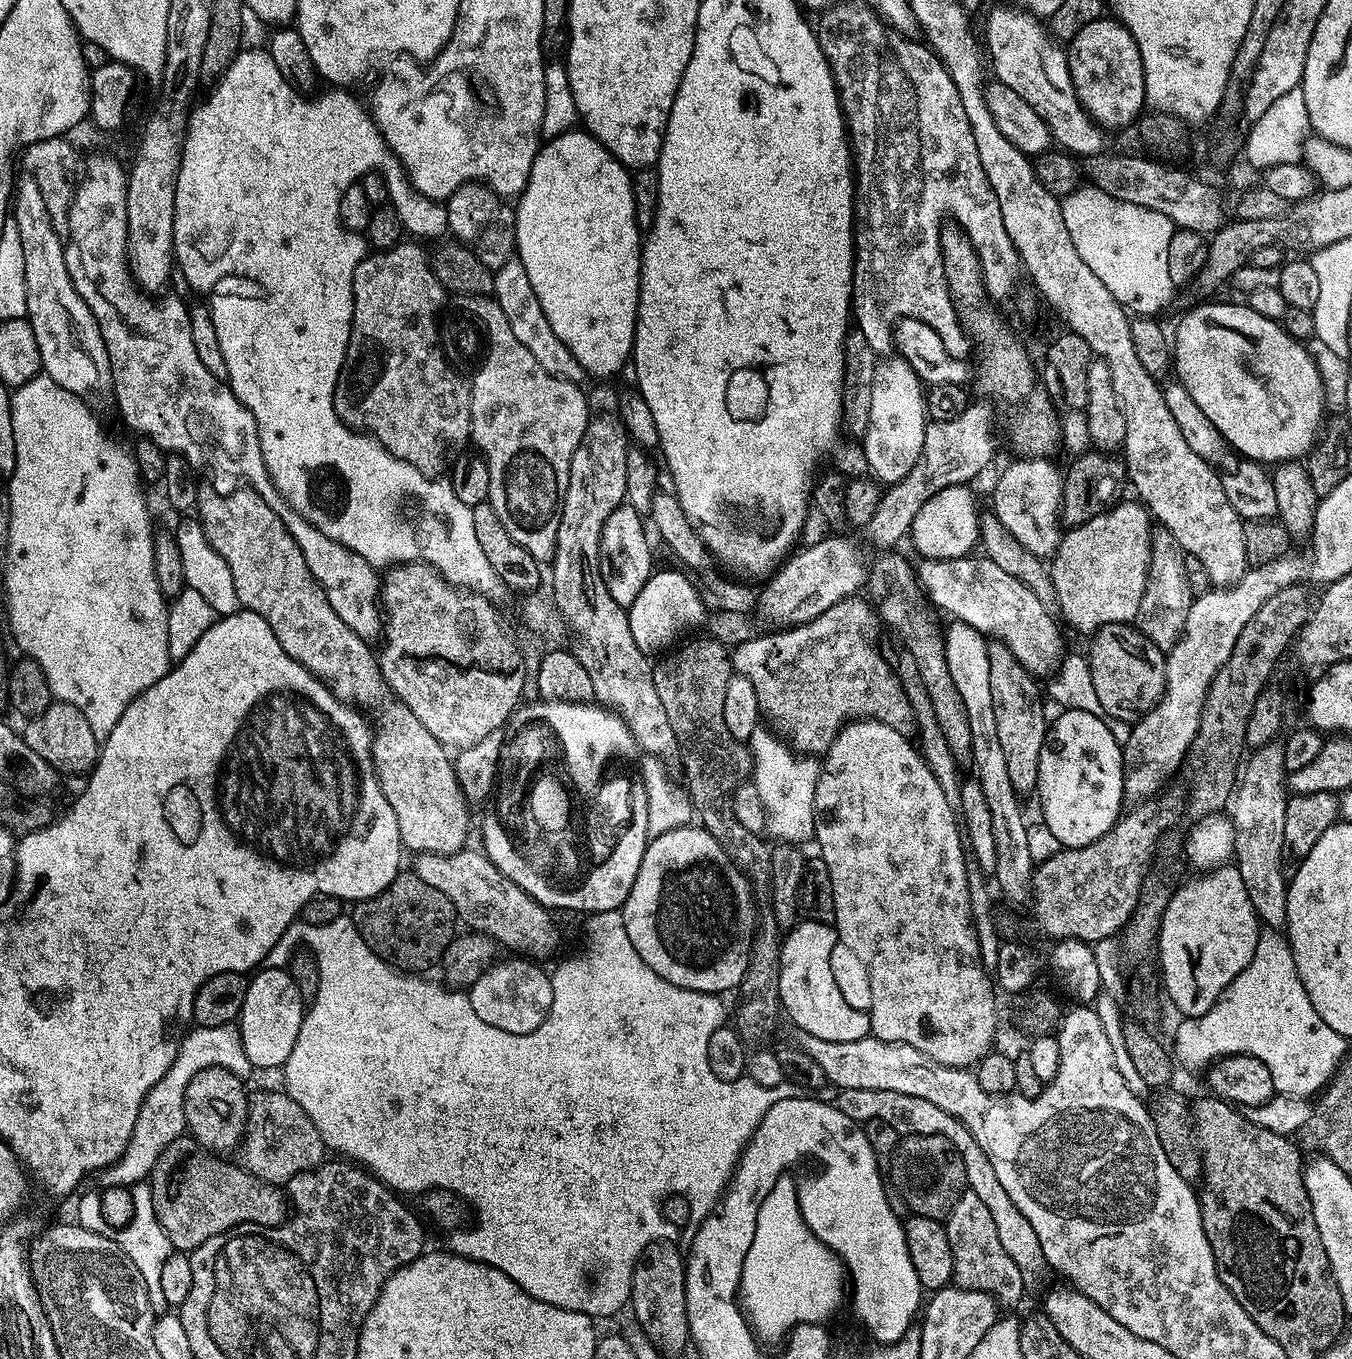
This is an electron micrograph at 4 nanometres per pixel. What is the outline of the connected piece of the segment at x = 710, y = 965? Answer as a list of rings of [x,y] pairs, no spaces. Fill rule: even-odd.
[[[685,826],[682,828],[670,830],[661,836],[653,836],[648,841],[648,848],[642,858],[642,866],[638,866],[638,878],[634,878],[634,886],[626,898],[622,909],[622,922],[626,926],[628,940],[634,942],[634,950],[666,982],[670,982],[679,988],[694,990],[695,992],[710,992],[713,994],[725,994],[731,990],[739,989],[741,982],[744,981],[744,975],[748,969],[748,960],[752,957],[753,941],[756,939],[756,930],[758,925],[758,900],[754,895],[754,885],[747,876],[741,872],[740,867],[718,846],[718,842],[709,834],[705,828],[699,826]]]

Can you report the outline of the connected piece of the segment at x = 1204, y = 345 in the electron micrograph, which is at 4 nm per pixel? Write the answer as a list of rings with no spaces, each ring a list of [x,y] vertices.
[[[1200,302],[1197,308],[1192,308],[1180,320],[1180,325],[1176,328],[1176,341],[1171,341],[1171,363],[1176,368],[1175,379],[1182,386],[1186,386],[1186,394],[1194,398],[1198,410],[1206,414],[1214,427],[1216,427],[1219,439],[1224,440],[1232,448],[1237,448],[1239,455],[1246,460],[1257,460],[1265,466],[1275,466],[1289,462],[1299,461],[1307,457],[1308,453],[1316,446],[1318,437],[1322,432],[1322,425],[1325,423],[1324,416],[1324,380],[1320,377],[1320,368],[1316,365],[1316,360],[1307,352],[1305,345],[1283,328],[1279,322],[1270,318],[1262,318],[1262,314],[1257,314],[1255,310],[1250,310],[1247,303],[1240,304],[1208,304],[1212,302]]]

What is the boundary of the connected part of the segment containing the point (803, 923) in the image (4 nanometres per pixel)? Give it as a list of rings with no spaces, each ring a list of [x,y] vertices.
[[[804,918],[797,923],[796,927],[791,929],[784,936],[784,946],[782,948],[782,962],[780,963],[780,1006],[785,1017],[788,1016],[801,1028],[800,1032],[805,1036],[813,1036],[814,1038],[822,1038],[826,1042],[858,1042],[858,1038],[866,1038],[872,1030],[872,1023],[867,1012],[859,1012],[854,1010],[854,1006],[850,1006],[850,1002],[846,1002],[846,998],[842,994],[842,990],[838,990],[838,982],[832,973],[832,951],[836,945],[836,930],[831,924],[823,924],[822,922],[814,922],[813,920]]]

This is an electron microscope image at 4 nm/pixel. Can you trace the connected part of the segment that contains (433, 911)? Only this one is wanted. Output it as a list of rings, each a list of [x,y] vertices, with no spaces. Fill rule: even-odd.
[[[415,870],[401,871],[400,875],[394,878],[394,882],[386,886],[386,890],[382,890],[376,896],[371,896],[369,900],[355,901],[353,908],[356,909],[351,909],[350,912],[352,922],[358,934],[362,934],[366,946],[370,946],[370,950],[374,950],[378,958],[382,958],[393,968],[409,974],[424,974],[427,973],[424,971],[431,964],[439,965],[443,961],[444,951],[458,934],[458,927],[456,928],[458,917],[450,898],[446,898],[442,890],[434,890],[434,886],[422,882],[422,878],[418,878]]]

